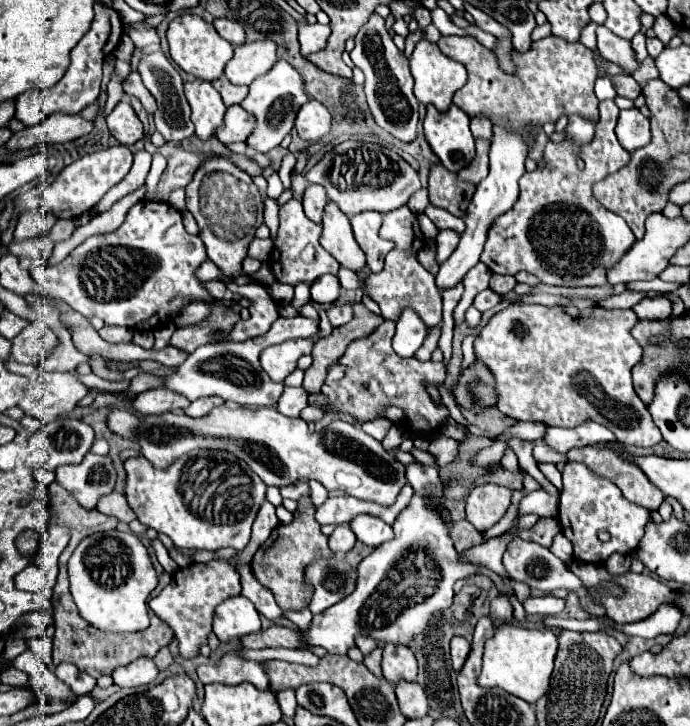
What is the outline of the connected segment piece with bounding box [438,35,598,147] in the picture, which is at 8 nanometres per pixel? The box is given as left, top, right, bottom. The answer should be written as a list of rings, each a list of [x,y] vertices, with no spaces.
[[[442,37],[440,51],[454,61],[460,61],[468,71],[468,83],[456,91],[456,105],[470,117],[488,115],[500,127],[520,131],[526,145],[532,147],[534,139],[524,131],[526,125],[544,125],[558,121],[562,115],[580,113],[586,119],[598,121],[598,99],[594,95],[594,81],[598,77],[594,53],[580,43],[568,43],[560,37],[544,37],[532,43],[532,51],[514,51],[516,75],[500,71],[496,57],[490,49],[482,47],[474,37]]]

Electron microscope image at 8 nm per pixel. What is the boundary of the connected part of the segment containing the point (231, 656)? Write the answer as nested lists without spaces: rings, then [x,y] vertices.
[[[238,649],[226,653],[216,665],[200,665],[198,677],[204,685],[206,683],[238,685],[240,681],[248,681],[254,683],[259,690],[270,689],[264,665],[258,661],[246,661]]]

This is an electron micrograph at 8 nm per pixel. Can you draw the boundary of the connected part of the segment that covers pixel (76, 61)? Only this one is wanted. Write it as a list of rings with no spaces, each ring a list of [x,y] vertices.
[[[94,3],[94,19],[90,25],[90,31],[82,37],[82,41],[72,49],[72,63],[66,71],[66,75],[46,91],[24,91],[16,99],[16,119],[22,121],[26,127],[42,123],[50,113],[66,111],[66,113],[80,113],[86,105],[94,103],[100,93],[102,83],[102,63],[104,57],[110,55],[122,37],[122,19],[116,15],[112,7],[106,7],[102,3]]]

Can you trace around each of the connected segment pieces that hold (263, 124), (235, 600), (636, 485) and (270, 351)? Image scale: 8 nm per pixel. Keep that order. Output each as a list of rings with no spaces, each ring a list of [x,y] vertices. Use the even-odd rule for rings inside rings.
[[[278,61],[268,73],[264,73],[264,75],[260,75],[260,79],[252,81],[248,97],[240,103],[242,109],[248,111],[250,115],[254,115],[254,119],[256,119],[256,127],[254,127],[252,135],[246,139],[248,149],[254,149],[258,153],[268,153],[270,149],[278,147],[282,143],[282,139],[292,131],[296,113],[306,101],[308,101],[308,95],[304,91],[304,81],[290,63]]]
[[[238,595],[226,599],[214,611],[214,627],[212,631],[220,641],[240,639],[242,635],[260,631],[260,615],[252,601]]]
[[[582,447],[568,451],[570,461],[586,463],[596,475],[610,479],[620,487],[628,501],[642,505],[646,509],[658,509],[664,501],[662,491],[628,459],[620,459],[612,449]]]
[[[290,339],[272,347],[266,347],[260,353],[260,363],[272,381],[282,383],[294,369],[296,361],[302,355],[310,355],[314,341],[312,339]]]

